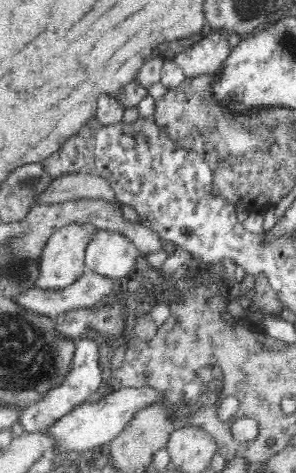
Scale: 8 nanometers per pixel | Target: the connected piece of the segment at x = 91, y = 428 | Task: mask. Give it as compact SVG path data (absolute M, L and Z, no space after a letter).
M145 384L142 386L121 386L106 392L101 399L94 402L84 401L50 428L54 436L57 436L58 440L61 441L57 452L100 448L113 441L140 412L154 407L154 404L157 404L158 407L164 407L168 400L169 396L166 395L164 389Z

